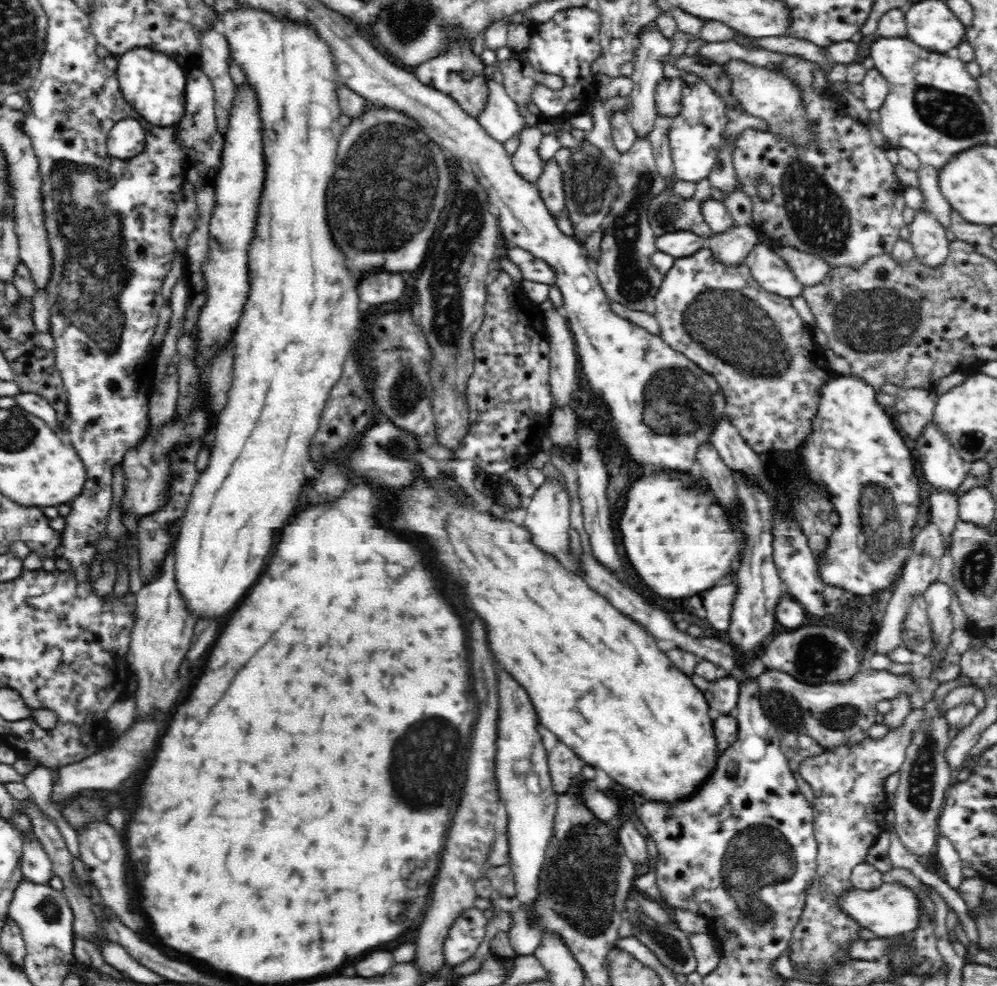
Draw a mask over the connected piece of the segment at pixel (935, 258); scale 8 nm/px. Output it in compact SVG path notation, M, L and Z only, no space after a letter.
M918 210L909 226L914 256L928 267L938 267L948 254L950 241L946 239L944 227L926 210Z

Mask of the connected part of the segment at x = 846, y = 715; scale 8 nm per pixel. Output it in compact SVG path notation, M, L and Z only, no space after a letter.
M764 669L757 676L760 687L760 699L765 705L764 711L770 722L781 736L781 749L790 763L790 770L796 774L797 790L808 799L810 809L815 799L811 786L798 776L799 764L808 757L822 754L826 749L833 749L839 744L856 744L869 736L869 730L877 724L878 702L891 700L896 693L915 692L912 678L894 675L890 671L862 669L851 679L824 682L821 685L809 685L795 679L778 669Z

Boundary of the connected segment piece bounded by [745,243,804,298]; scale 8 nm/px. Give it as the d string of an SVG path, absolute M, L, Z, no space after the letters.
M764 243L756 244L745 264L750 269L754 280L767 291L792 298L799 296L802 286L791 273L788 265Z

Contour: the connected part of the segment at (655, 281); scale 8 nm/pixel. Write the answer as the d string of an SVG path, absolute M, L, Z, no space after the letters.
M612 98L602 104L596 99L591 107L594 128L586 133L585 142L602 149L609 162L619 193L611 202L610 210L605 214L601 228L603 238L600 244L601 254L594 270L600 284L611 302L621 304L628 310L655 311L655 298L662 282L662 272L650 264L650 257L657 251L656 235L650 224L648 208L652 207L653 195L665 190L665 182L659 177L651 144L648 139L636 139L634 146L624 154L618 152L611 136L609 114L622 109L622 98Z

